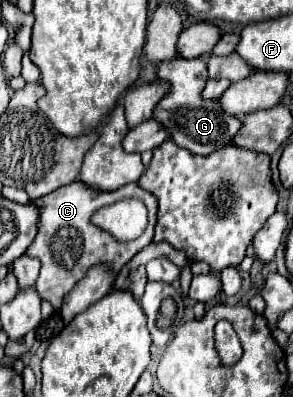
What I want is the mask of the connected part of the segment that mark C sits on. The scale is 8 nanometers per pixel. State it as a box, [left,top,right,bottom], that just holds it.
[26,180,157,310]

